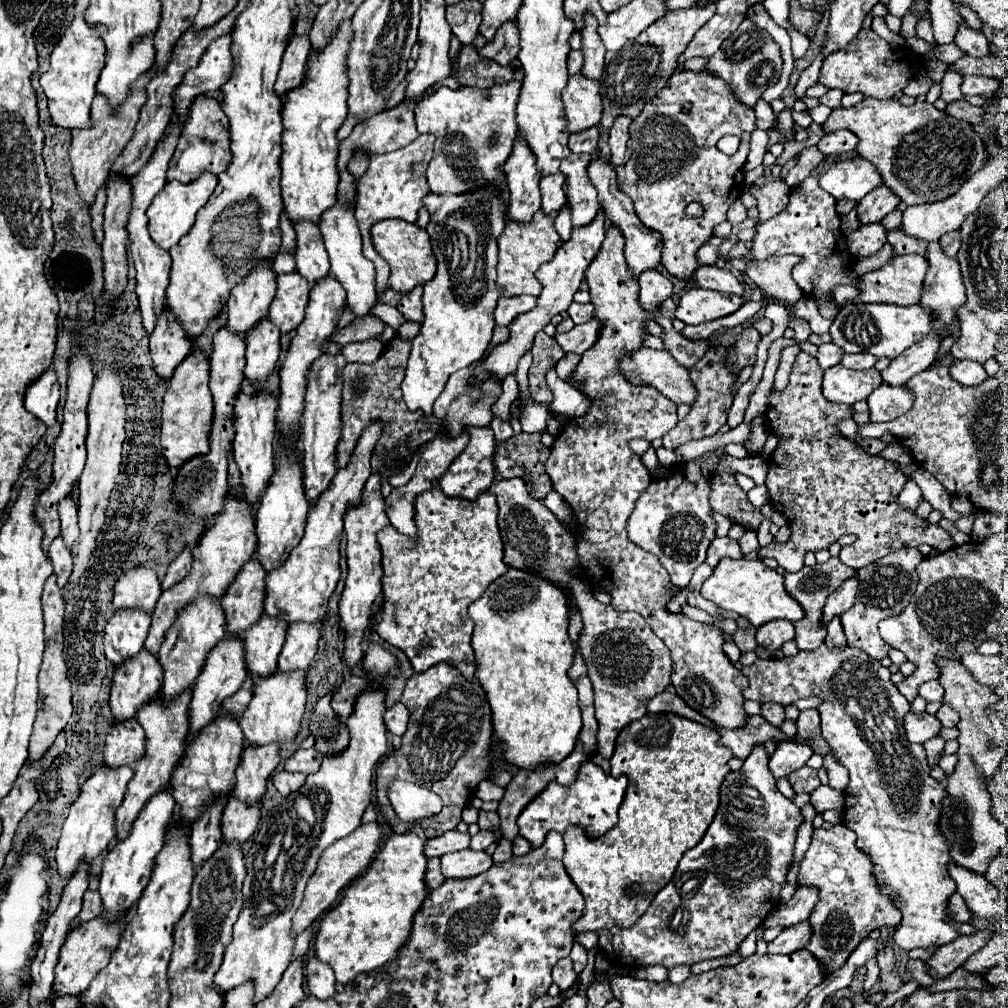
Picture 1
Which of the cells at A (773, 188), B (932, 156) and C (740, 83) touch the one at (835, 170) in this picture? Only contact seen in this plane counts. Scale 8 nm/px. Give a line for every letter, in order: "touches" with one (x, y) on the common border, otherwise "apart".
A: apart
B: touches (873, 166)
C: apart

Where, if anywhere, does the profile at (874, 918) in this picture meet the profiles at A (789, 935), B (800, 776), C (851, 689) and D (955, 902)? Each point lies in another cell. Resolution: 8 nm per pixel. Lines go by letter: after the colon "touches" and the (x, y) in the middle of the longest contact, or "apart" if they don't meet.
A: touches (811, 934)
B: apart
C: touches (875, 873)
D: apart

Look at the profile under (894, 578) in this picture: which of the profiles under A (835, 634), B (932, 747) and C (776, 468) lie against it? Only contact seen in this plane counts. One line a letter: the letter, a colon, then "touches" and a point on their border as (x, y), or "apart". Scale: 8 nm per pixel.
A: touches (843, 629)
B: apart
C: touches (887, 554)

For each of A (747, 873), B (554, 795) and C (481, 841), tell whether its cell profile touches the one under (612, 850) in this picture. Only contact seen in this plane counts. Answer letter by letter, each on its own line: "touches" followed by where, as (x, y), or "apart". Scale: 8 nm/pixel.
A: touches (676, 865)
B: touches (617, 812)
C: apart

